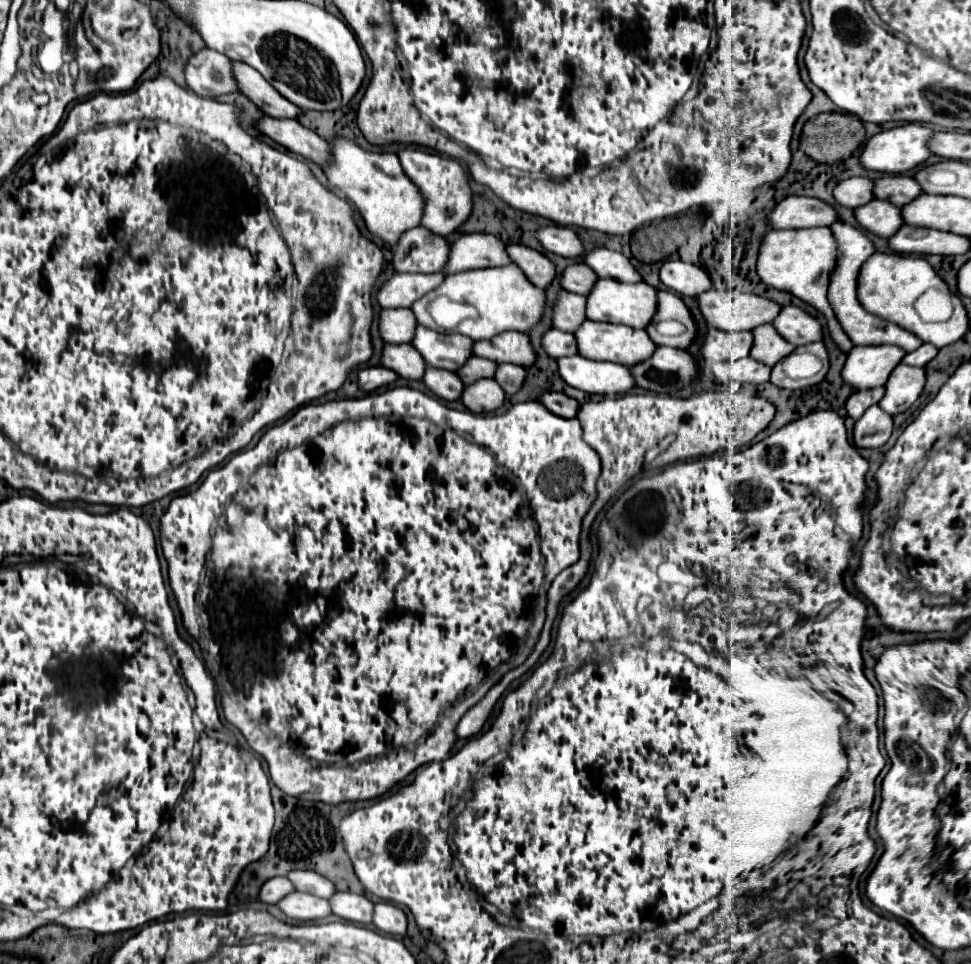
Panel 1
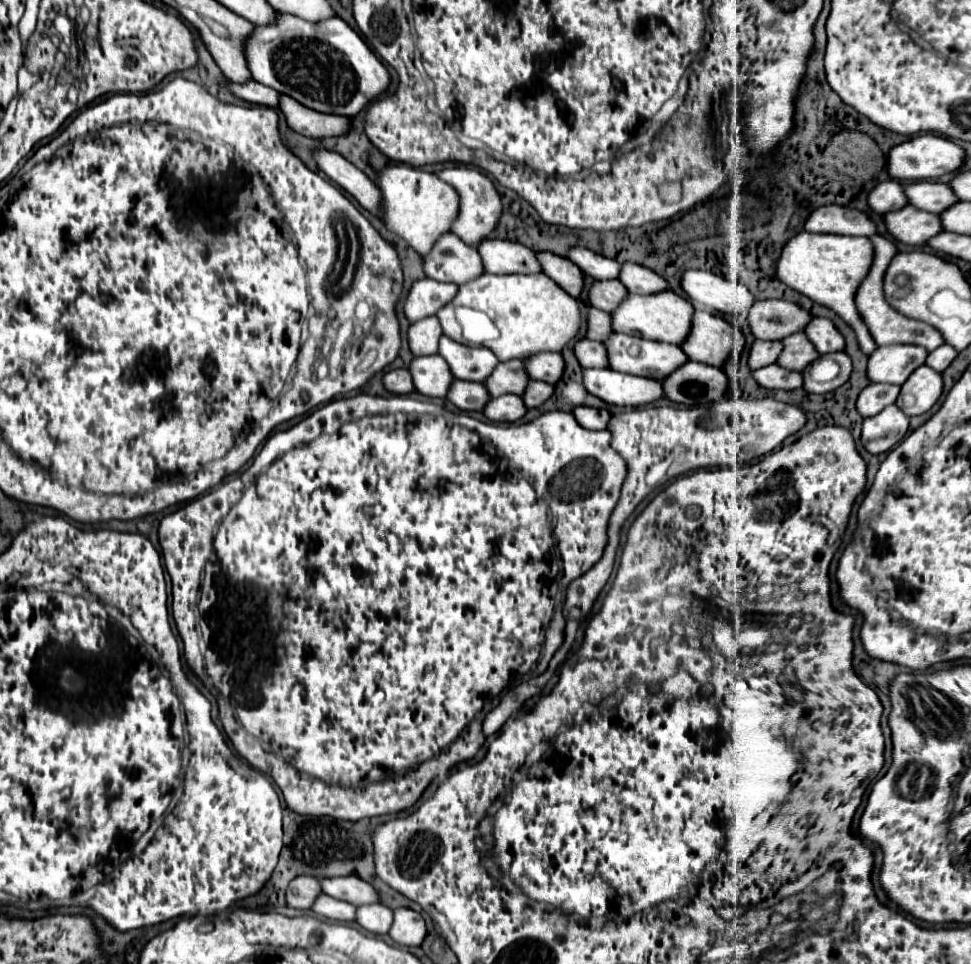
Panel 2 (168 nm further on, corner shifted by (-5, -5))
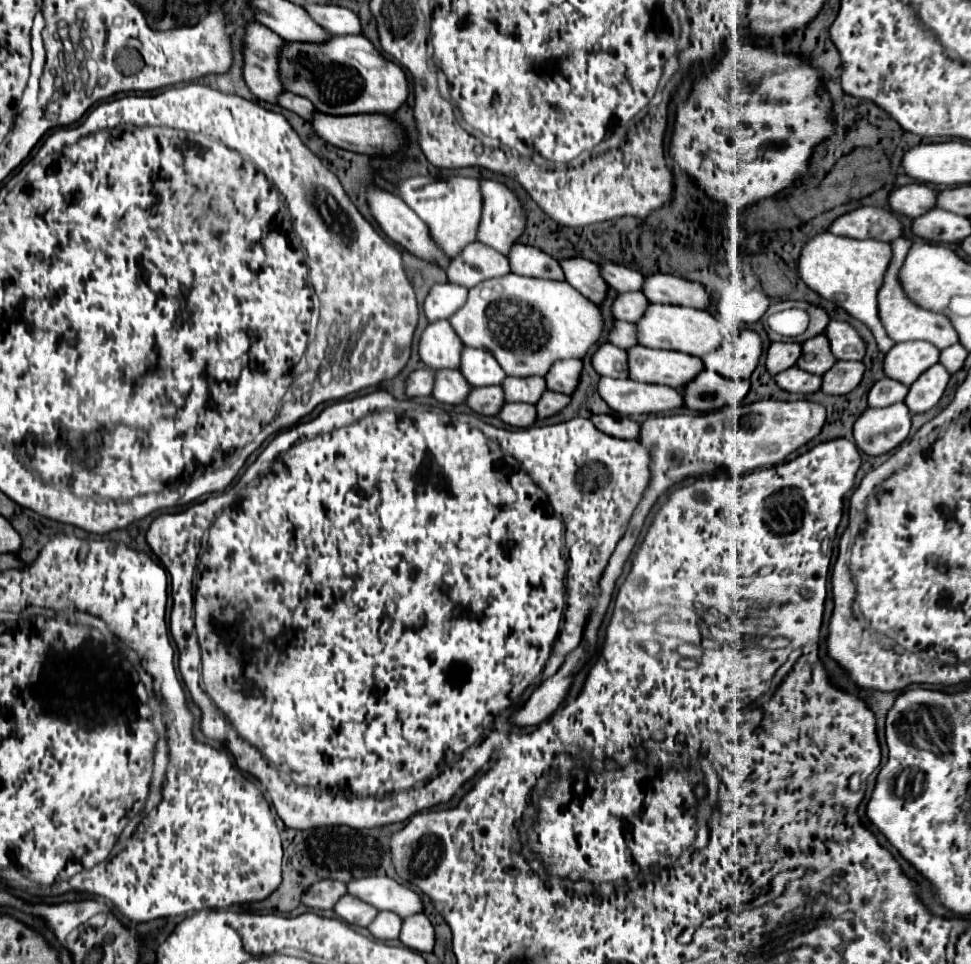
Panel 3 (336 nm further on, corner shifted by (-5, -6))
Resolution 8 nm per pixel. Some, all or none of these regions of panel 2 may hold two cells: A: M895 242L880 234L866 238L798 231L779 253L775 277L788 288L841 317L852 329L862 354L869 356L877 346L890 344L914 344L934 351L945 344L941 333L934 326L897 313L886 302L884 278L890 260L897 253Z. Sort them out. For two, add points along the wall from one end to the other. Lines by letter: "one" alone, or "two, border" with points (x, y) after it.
A: two, border (869, 238), (872, 246), (872, 263), (854, 293), (854, 305), (870, 336), (877, 345)

